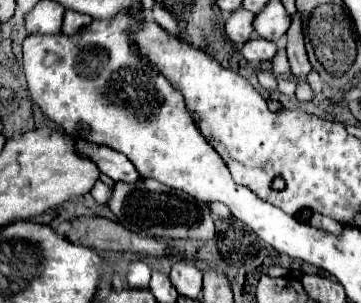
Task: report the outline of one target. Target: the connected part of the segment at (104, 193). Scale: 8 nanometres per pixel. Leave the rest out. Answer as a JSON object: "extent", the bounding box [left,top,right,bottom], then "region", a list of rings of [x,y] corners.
{"extent":[91,182,111,204],"region":[[[97,182],[93,188],[95,188],[95,190],[91,190],[93,198],[95,198],[99,204],[107,204],[107,200],[111,198],[111,188],[105,186],[103,182]]]}

